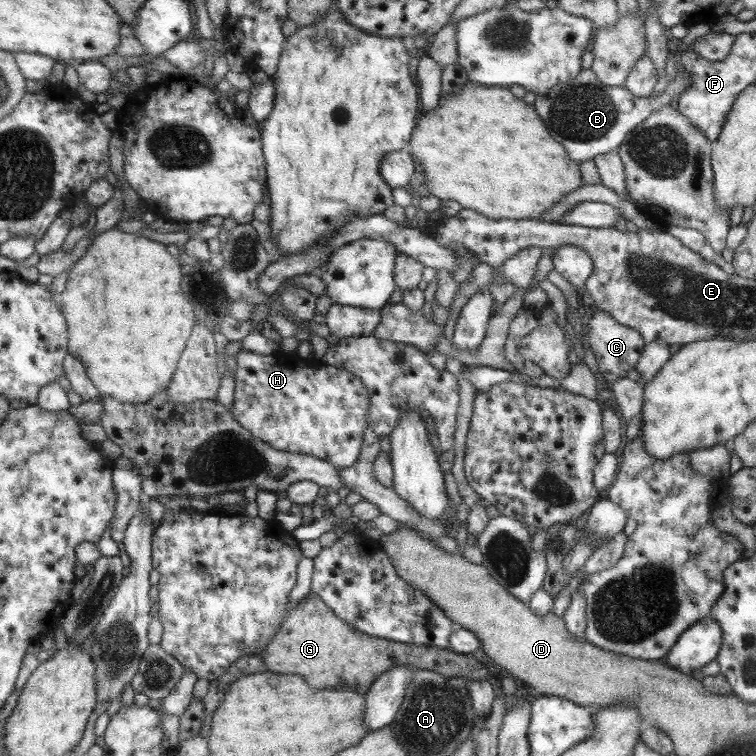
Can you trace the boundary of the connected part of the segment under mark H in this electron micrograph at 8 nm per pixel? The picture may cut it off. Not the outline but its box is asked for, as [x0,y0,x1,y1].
[230,349,369,470]

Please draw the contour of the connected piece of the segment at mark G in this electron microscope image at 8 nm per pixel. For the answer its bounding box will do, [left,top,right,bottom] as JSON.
[263,594,490,694]

